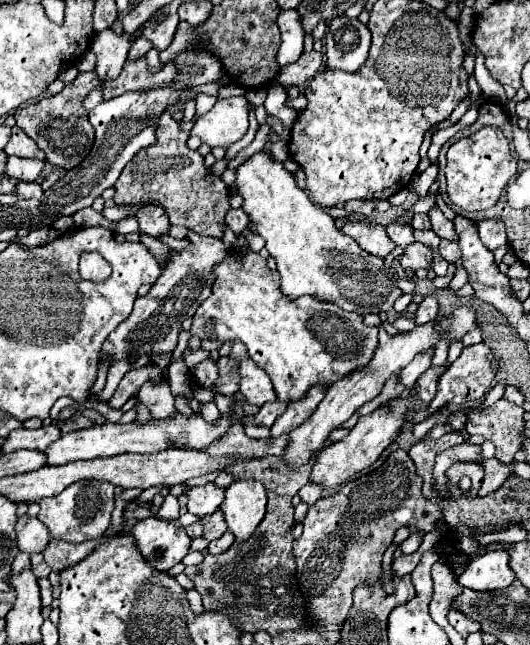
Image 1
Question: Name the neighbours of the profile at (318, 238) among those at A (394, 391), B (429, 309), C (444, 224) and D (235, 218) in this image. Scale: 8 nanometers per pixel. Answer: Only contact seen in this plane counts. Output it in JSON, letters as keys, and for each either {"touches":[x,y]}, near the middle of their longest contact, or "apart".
{"A":"apart","B":"apart","C":"apart","D":{"touches":[246,214]}}

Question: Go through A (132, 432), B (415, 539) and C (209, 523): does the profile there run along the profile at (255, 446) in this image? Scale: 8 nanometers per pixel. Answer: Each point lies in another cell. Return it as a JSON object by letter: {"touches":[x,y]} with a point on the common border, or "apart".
{"A":{"touches":[225,434]},"B":"apart","C":"apart"}

